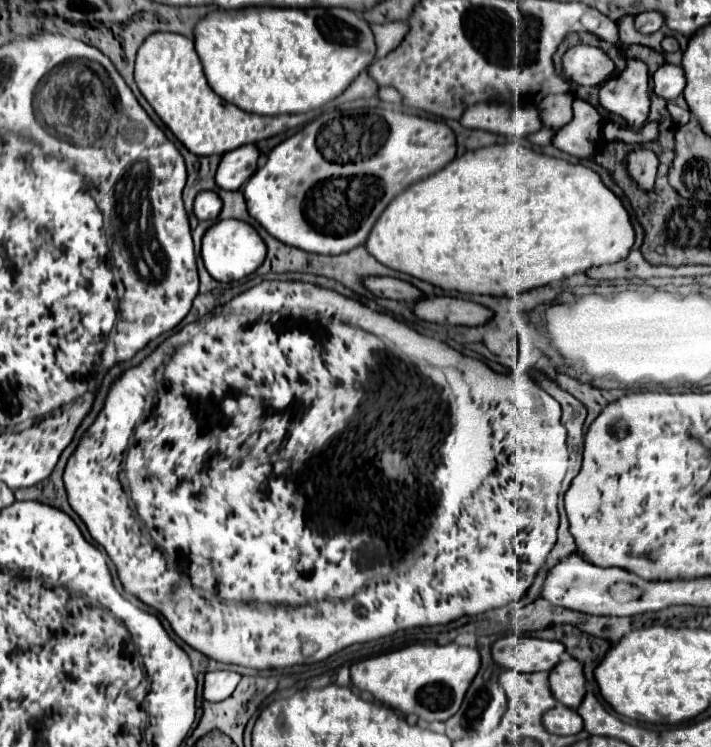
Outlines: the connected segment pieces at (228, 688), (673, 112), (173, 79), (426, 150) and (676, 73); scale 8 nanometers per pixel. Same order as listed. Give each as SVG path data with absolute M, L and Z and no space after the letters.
M220 670L220 672L208 672L206 682L204 682L204 700L208 702L222 702L226 700L238 686L240 674L230 672L230 670Z
M668 102L668 112L670 112L670 116L672 116L672 120L674 120L676 124L686 124L686 122L690 120L690 112L688 112L688 110L682 110L682 108L676 106L674 102Z
M150 34L136 54L134 80L142 96L160 116L160 120L196 156L226 154L244 144L254 144L290 128L296 128L312 118L312 114L280 114L264 118L244 112L238 106L222 100L204 78L194 42L182 34Z
M360 108L326 112L300 132L280 142L262 168L246 182L248 212L274 238L314 254L344 254L366 242L384 208L414 182L442 170L456 156L454 132L444 122L394 112L388 108Z
M672 64L660 66L654 72L652 80L654 80L654 94L664 98L664 100L678 98L686 86L684 70L680 66L672 66Z

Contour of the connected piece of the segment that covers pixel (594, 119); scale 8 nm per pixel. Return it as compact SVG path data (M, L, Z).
M574 98L572 103L573 118L568 126L556 132L552 144L576 158L588 158L594 154L596 144L600 144L600 128L602 116L596 112L594 106L580 98Z

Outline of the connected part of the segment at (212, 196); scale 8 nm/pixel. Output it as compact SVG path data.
M202 190L194 200L194 214L198 220L216 220L222 210L220 196L212 190Z

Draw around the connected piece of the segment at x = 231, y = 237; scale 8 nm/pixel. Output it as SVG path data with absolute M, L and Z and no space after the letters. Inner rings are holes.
M236 218L218 220L214 226L208 228L208 232L202 238L202 260L210 276L218 282L232 282L240 280L248 274L252 274L266 258L266 246L260 238L260 234L246 222L240 222Z

